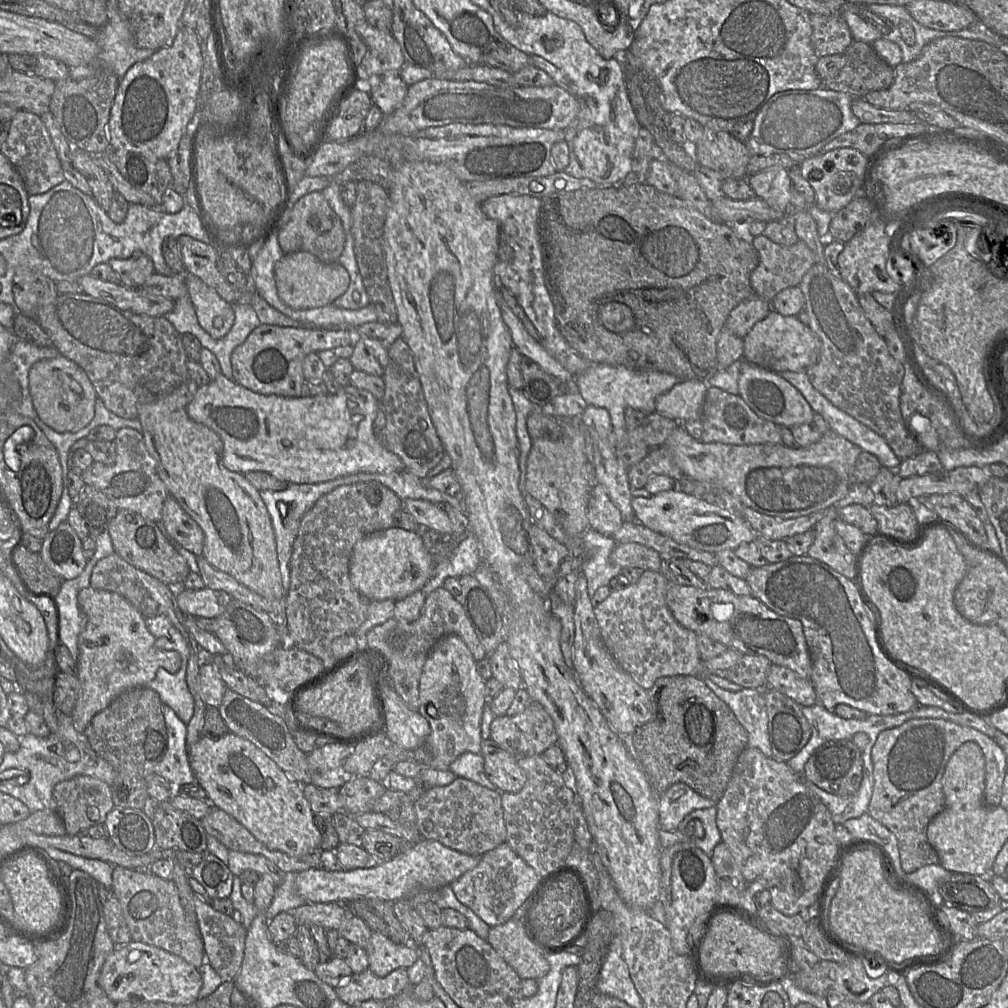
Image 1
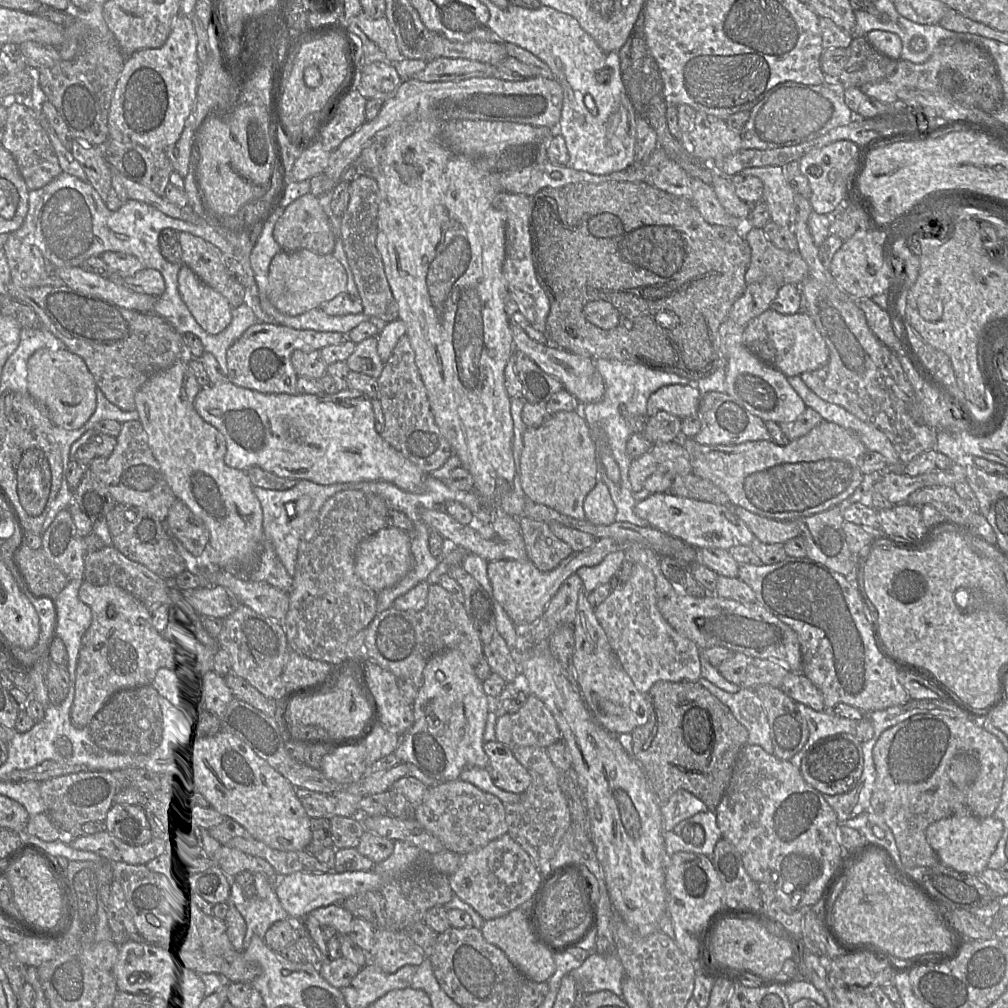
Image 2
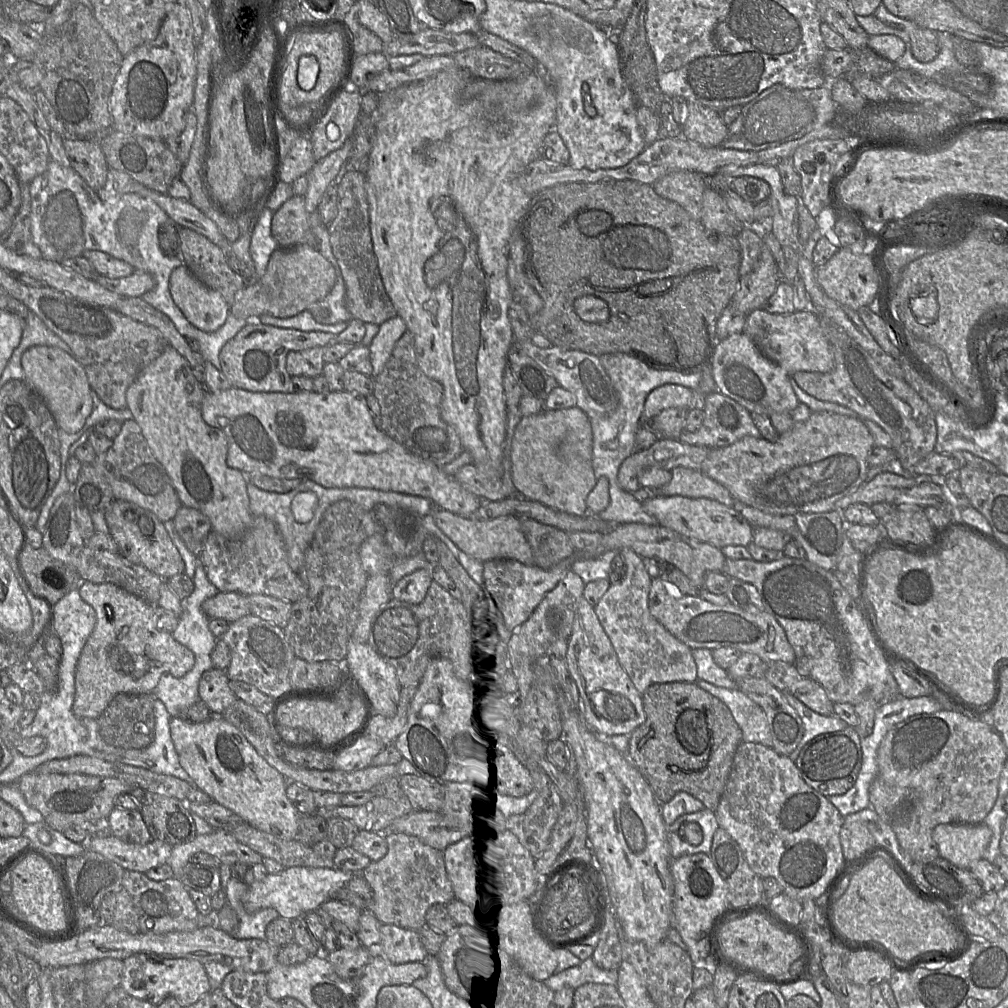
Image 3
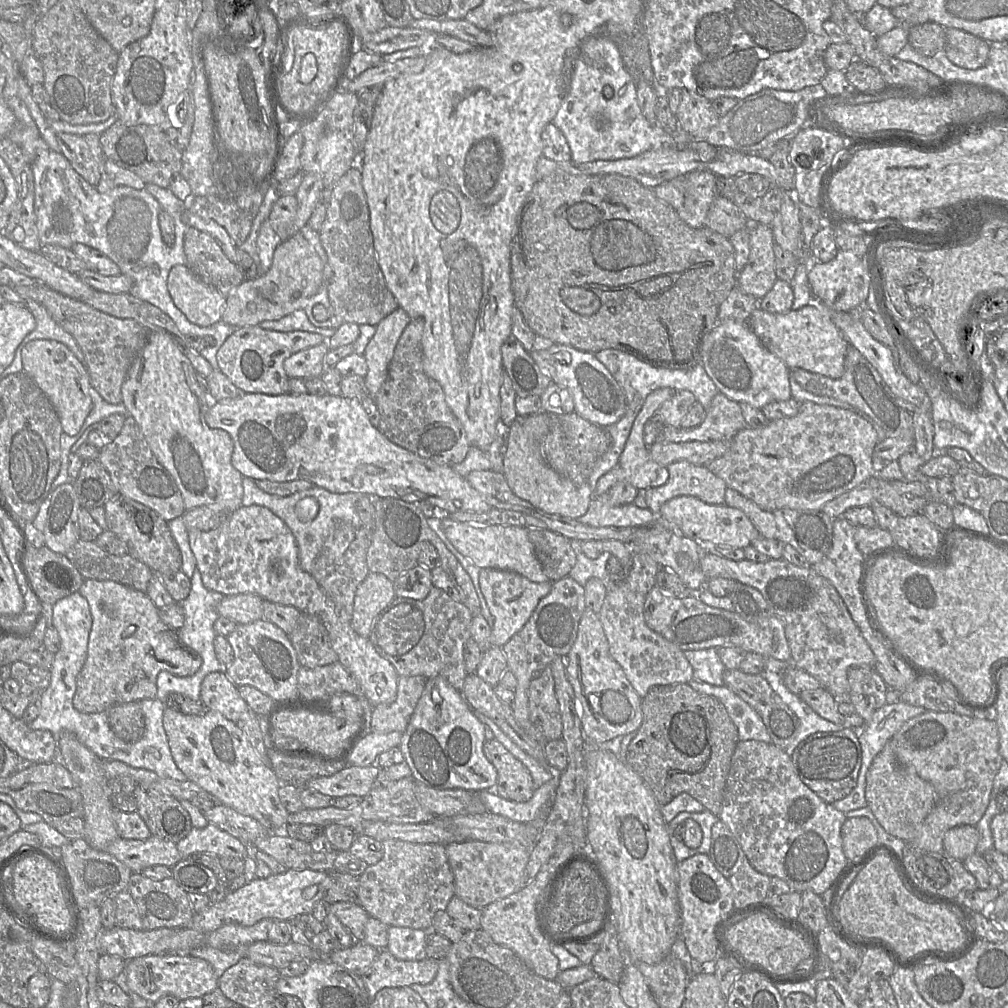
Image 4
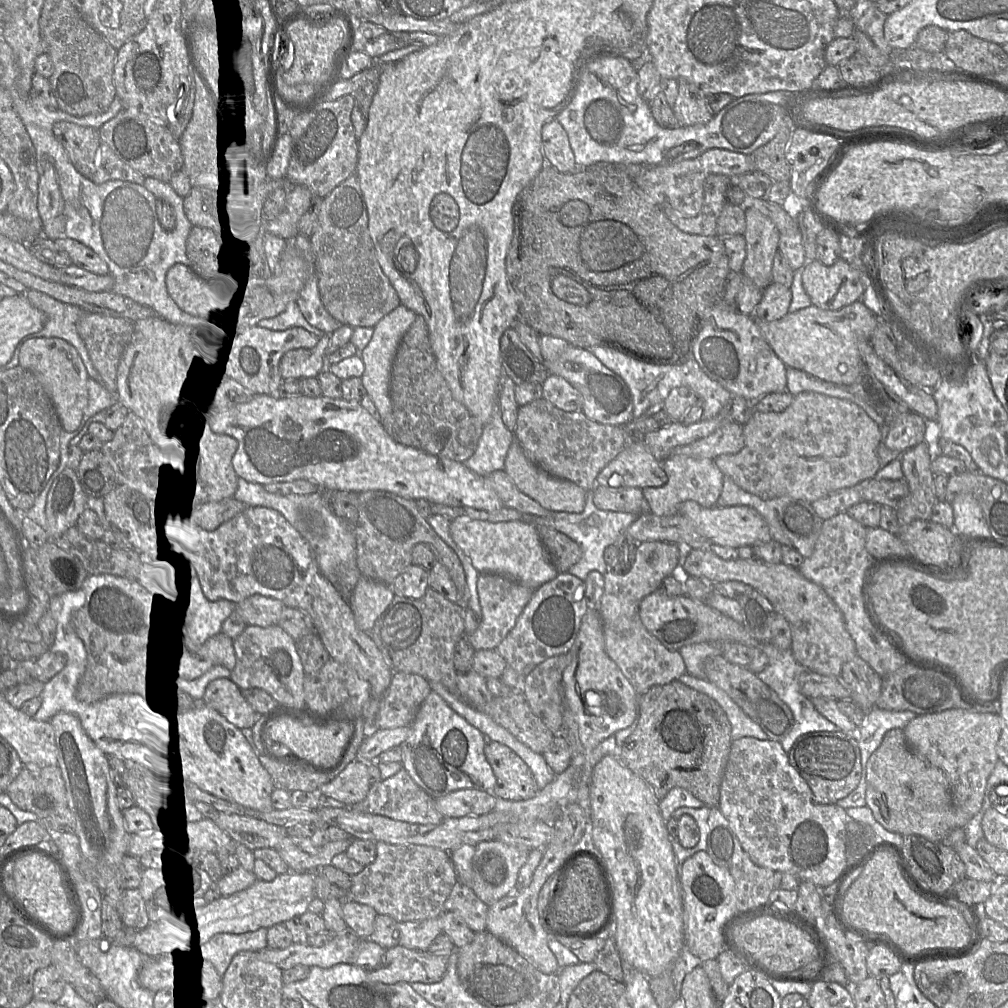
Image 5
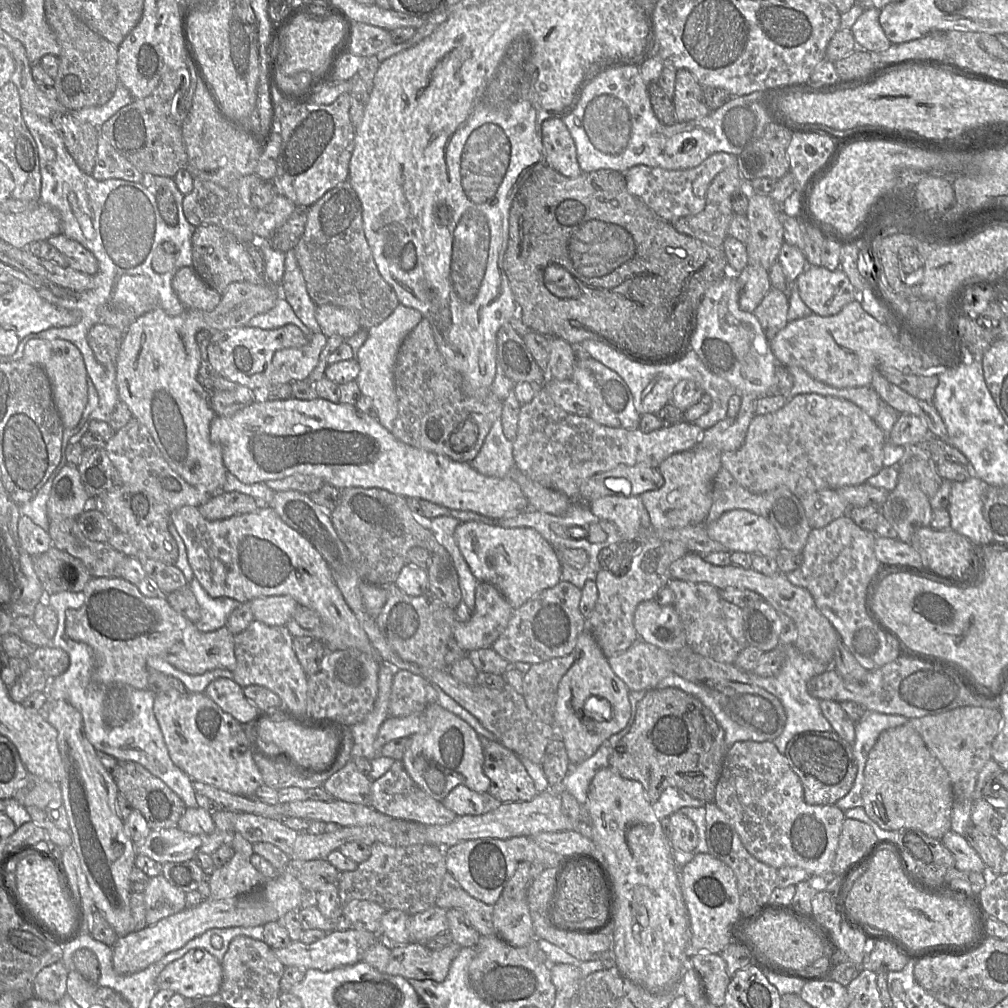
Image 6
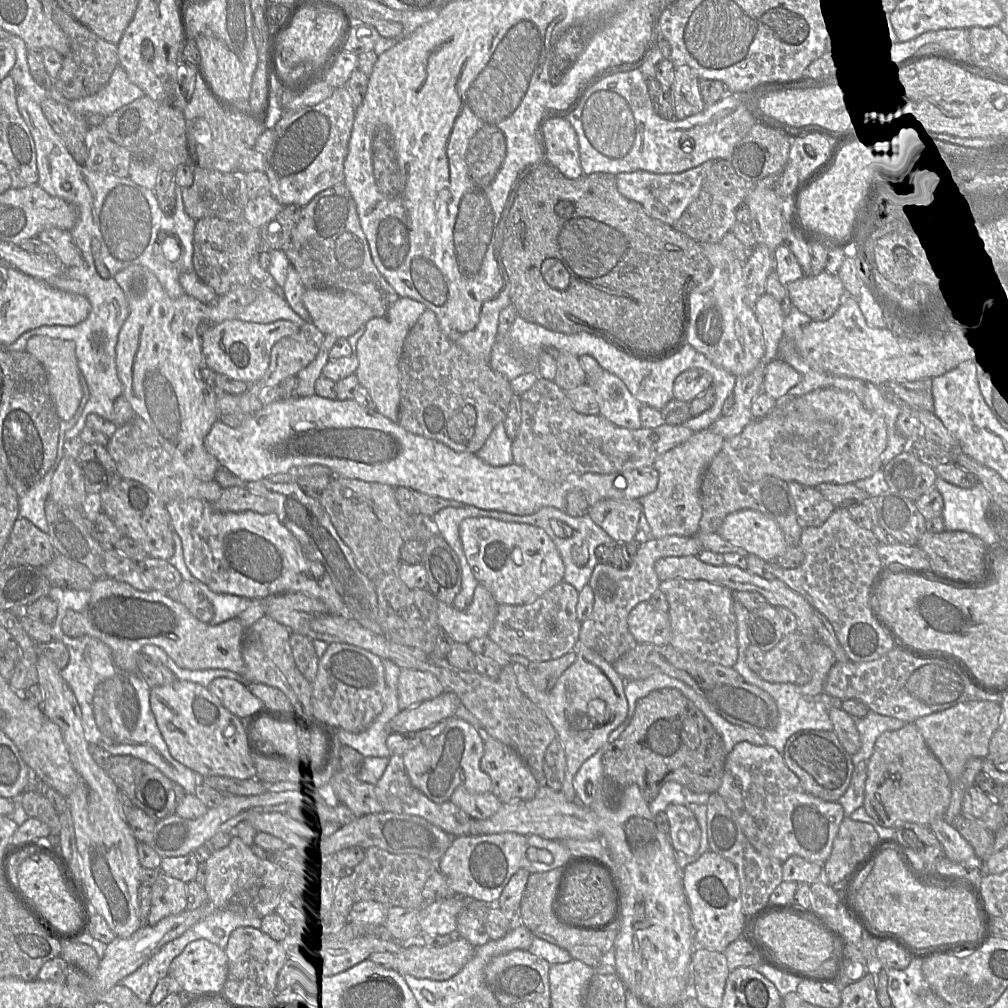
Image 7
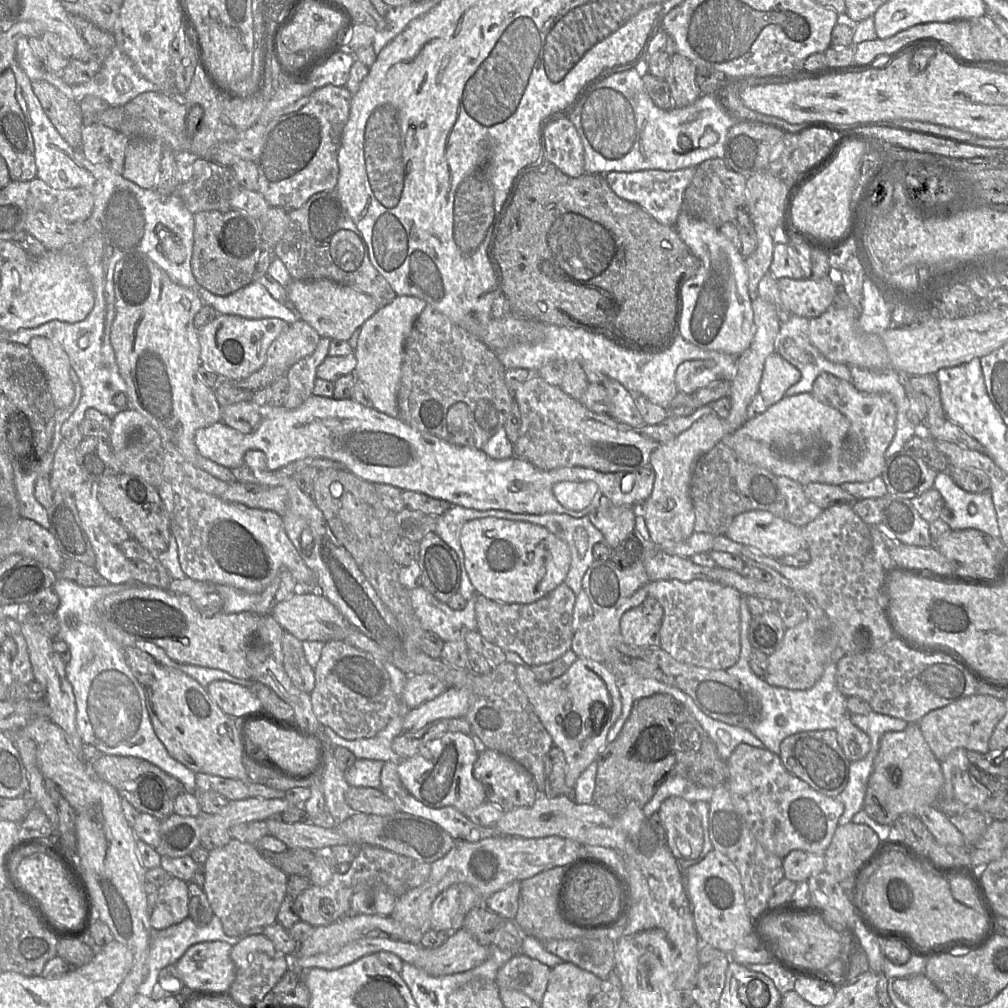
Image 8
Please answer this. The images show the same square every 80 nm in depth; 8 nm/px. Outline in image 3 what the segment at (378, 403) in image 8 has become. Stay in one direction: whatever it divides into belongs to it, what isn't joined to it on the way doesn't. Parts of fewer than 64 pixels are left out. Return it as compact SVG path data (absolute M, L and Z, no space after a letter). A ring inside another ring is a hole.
M399 315L390 318L380 325L378 333L369 345L370 360L373 369L371 377L373 379L382 372L397 340L405 331L407 331L407 325Z

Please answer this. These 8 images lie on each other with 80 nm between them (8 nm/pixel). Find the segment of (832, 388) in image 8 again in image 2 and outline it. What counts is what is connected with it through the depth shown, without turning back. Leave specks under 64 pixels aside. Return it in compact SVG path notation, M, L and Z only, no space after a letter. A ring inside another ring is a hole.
M822 420L806 435L790 441L787 445L778 445L770 440L747 441L737 445L705 445L696 442L691 437L680 436L677 440L689 454L692 473L711 481L720 488L730 499L733 506L741 506L755 514L776 520L792 520L804 516L810 516L819 512L826 511L839 505L842 501L850 497L861 484L863 474L858 465L860 456L866 451L866 447L860 438L852 431L843 428L833 422Z

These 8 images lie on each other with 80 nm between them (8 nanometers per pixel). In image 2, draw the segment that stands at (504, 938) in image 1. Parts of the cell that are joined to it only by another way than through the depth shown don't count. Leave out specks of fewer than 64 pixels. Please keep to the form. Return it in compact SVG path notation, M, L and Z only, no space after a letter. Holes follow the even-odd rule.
M516 908L504 916L485 920L480 931L485 940L502 950L511 963L528 979L534 982L547 982L555 972L553 955L534 940L525 913L521 909Z

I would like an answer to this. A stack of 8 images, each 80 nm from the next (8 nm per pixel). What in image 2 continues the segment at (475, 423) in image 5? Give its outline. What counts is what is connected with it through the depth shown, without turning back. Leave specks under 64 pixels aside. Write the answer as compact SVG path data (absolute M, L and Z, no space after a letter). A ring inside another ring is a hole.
M406 334L397 341L377 382L378 400L384 414L381 437L424 473L440 468L453 451L435 423L426 388L415 364L415 354Z

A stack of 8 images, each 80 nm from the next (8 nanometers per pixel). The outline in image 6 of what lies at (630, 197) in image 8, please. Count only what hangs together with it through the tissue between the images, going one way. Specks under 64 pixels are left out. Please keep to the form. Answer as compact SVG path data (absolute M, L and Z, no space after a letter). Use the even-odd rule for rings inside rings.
M716 152L694 168L668 170L647 165L636 165L624 172L627 191L643 201L655 213L667 221L697 215L706 204L707 189L713 178L725 168L737 164L737 156Z

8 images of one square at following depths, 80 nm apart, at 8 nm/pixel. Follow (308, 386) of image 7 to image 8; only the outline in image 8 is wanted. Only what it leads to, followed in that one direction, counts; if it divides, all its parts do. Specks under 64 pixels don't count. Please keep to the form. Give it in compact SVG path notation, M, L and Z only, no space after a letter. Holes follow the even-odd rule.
M321 337L315 351L295 363L285 375L289 381L289 390L283 407L289 410L296 409L312 394L318 366L329 356L330 338Z

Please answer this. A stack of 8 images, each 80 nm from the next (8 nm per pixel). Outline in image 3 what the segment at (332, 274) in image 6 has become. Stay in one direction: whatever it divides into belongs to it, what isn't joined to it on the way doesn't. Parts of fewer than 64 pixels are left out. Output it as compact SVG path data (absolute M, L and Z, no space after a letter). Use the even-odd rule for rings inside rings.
M348 170L336 181L339 197L338 214L327 228L332 252L345 282L347 310L353 319L381 325L395 317L397 310L386 292L374 250L365 183L366 175L354 170Z

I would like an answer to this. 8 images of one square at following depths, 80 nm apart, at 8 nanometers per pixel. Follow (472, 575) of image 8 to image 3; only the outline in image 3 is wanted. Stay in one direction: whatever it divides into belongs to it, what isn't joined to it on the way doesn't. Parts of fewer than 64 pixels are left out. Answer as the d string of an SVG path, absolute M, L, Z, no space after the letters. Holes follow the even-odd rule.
M435 509L432 515L438 528L460 550L482 563L493 559L511 559L528 566L536 566L531 547L521 529L520 520L514 516L476 520L464 518L443 509Z

